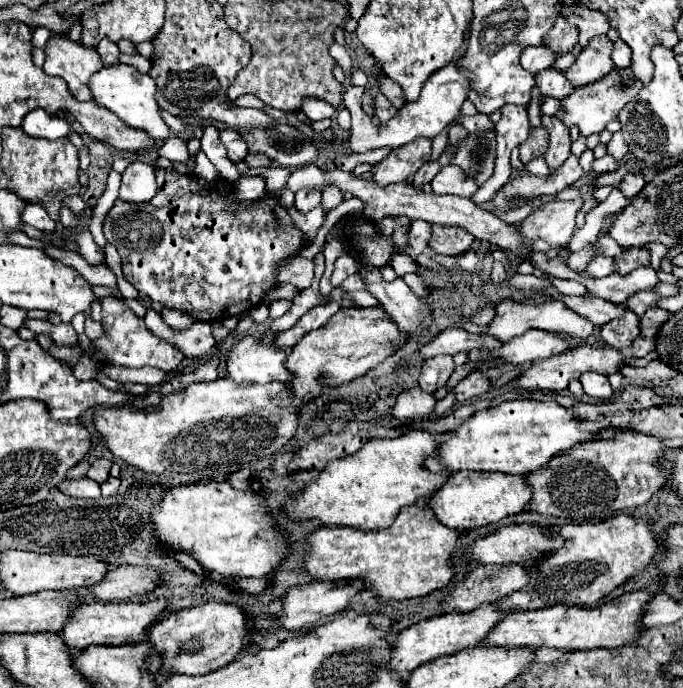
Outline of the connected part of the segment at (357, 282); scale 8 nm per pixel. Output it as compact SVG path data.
M355 273L345 279L341 284L341 287L346 288L349 292L355 290L367 290L367 286L363 282L359 273Z

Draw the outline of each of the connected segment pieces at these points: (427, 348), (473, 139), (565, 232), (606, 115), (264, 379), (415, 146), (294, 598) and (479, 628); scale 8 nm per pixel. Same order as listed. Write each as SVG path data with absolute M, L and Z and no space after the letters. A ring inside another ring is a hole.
M447 328L443 332L439 332L431 342L427 342L425 346L419 348L419 360L427 360L433 358L437 354L457 354L457 352L471 352L475 348L481 350L495 350L499 348L501 342L491 338L491 336L481 336L481 334L471 334L465 332L463 328Z
M495 130L469 134L461 144L451 148L447 140L447 152L451 152L451 164L459 166L463 172L467 172L469 178L477 180L477 186L485 184L489 176L493 176L495 168Z
M583 198L571 202L547 202L541 204L527 220L521 222L520 234L527 242L543 238L551 248L565 248L575 230L575 216L583 206Z
M617 70L613 74L609 72L609 76L603 76L593 84L585 84L585 88L573 88L573 92L561 100L561 110L555 116L565 120L567 128L577 126L583 138L591 134L601 134L605 130L605 124L617 120L619 110L627 102L631 102L639 94L639 90L641 90L641 82L635 80L629 70Z
M251 336L241 338L227 356L229 378L237 384L257 382L267 384L273 380L293 382L293 374L285 366L287 354L283 350L269 348Z
M419 138L413 144L405 144L403 148L393 150L381 162L371 168L371 174L377 184L395 184L405 182L413 176L431 156L431 140Z
M313 580L303 586L297 586L297 588L289 590L283 598L285 616L279 618L279 626L285 630L299 630L305 624L315 624L323 616L339 614L339 612L347 610L351 600L355 600L363 590L365 590L363 580L357 580L357 582L321 582L321 580L317 582L317 580Z
M493 602L493 604L481 604L473 612L449 612L449 614L441 614L441 616L423 620L419 624L413 624L405 628L399 634L397 642L393 644L391 668L393 672L405 672L405 670L413 672L421 664L437 660L439 656L451 656L465 648L479 646L483 644L487 634L497 626L497 622L501 622L501 618L505 618L505 612L501 612L499 604Z

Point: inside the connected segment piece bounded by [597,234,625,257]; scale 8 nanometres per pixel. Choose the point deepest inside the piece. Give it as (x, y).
(609, 247)

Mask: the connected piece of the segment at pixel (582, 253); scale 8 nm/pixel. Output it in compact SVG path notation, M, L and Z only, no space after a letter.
M591 242L591 244L587 244L587 246L583 246L581 250L577 250L577 252L573 252L571 256L569 256L569 266L573 268L573 270L585 270L587 268L587 264L597 256L597 252L595 252L595 242Z

